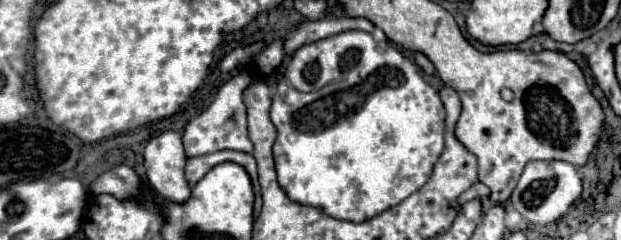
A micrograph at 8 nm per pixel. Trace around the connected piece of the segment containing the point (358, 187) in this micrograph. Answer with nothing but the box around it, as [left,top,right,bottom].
[270,31,444,221]

